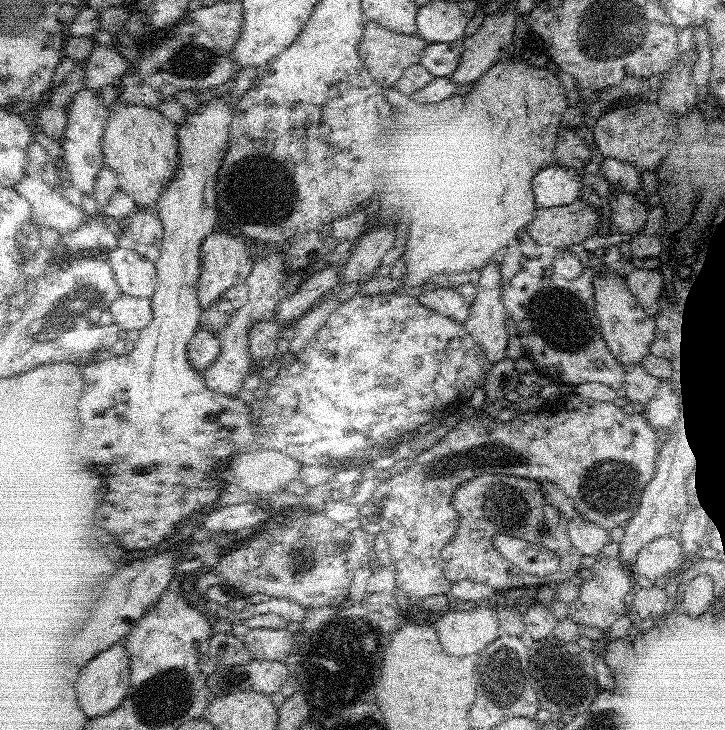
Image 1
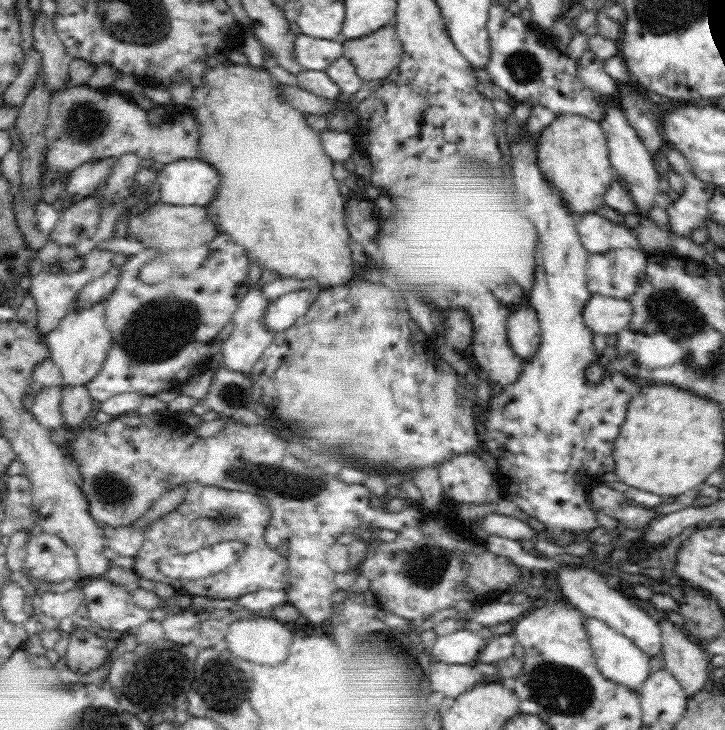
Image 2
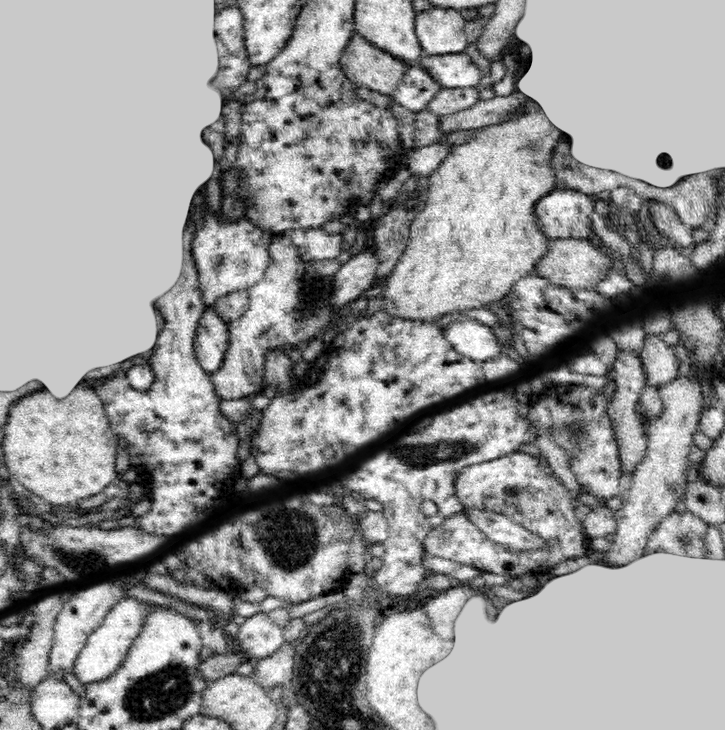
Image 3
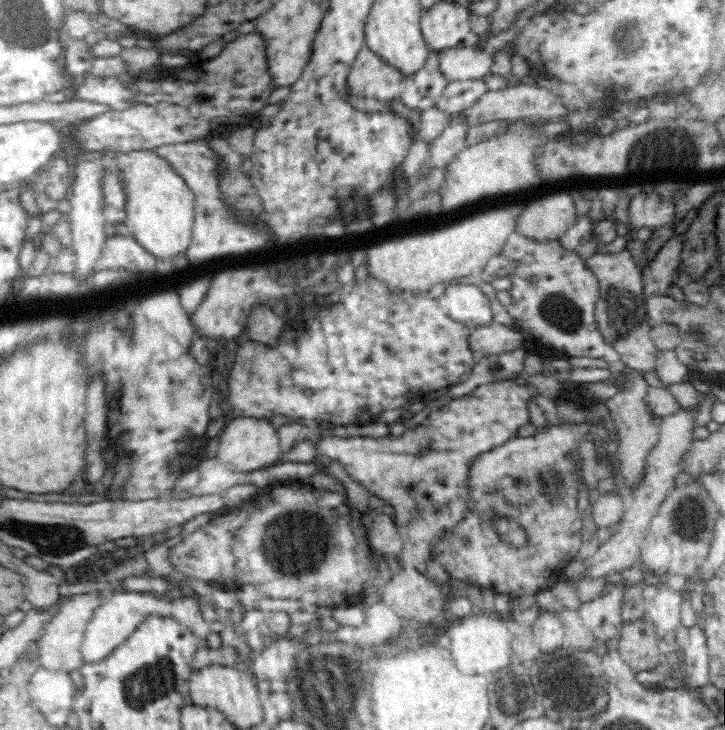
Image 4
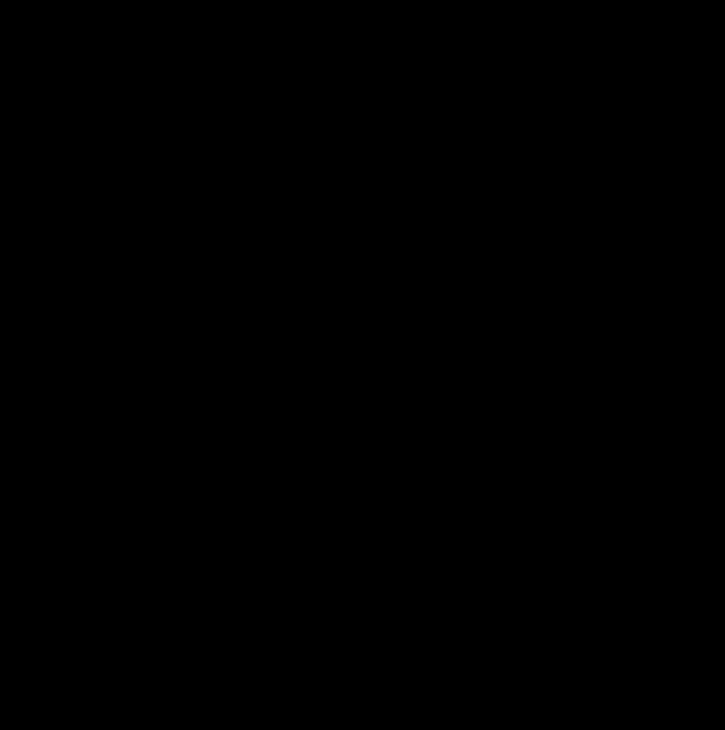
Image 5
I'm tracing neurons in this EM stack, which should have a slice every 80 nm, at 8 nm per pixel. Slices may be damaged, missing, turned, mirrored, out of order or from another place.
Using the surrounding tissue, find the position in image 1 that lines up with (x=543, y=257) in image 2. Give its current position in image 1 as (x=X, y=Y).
(x=192, y=271)

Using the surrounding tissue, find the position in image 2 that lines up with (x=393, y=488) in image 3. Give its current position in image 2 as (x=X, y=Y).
(x=321, y=521)

